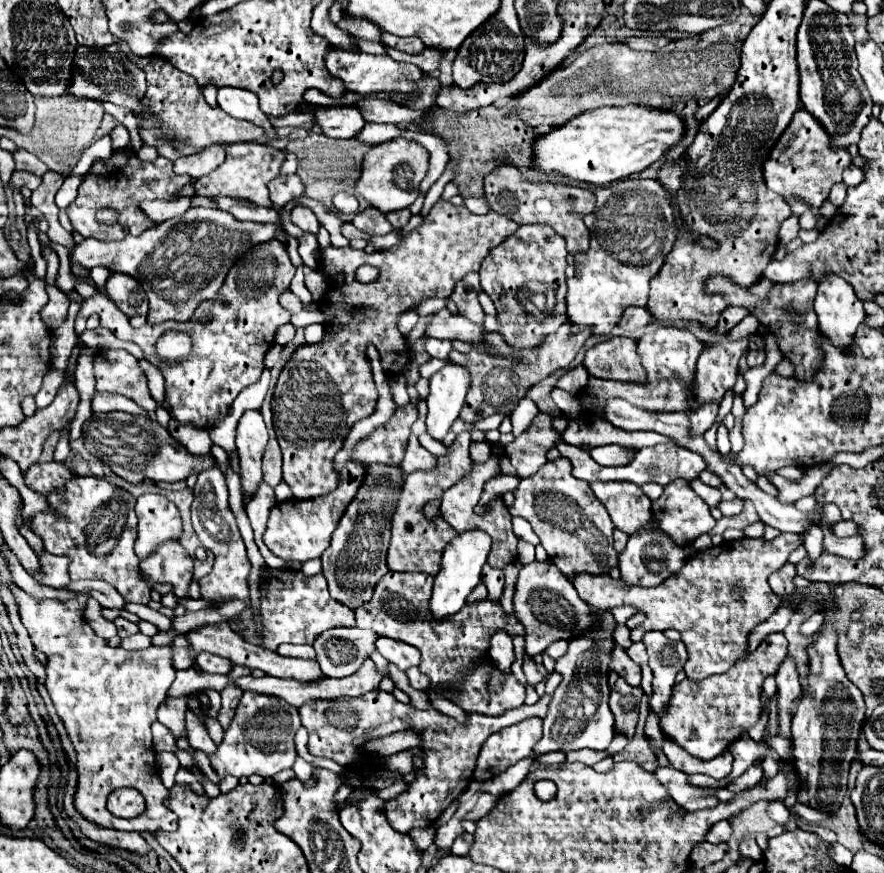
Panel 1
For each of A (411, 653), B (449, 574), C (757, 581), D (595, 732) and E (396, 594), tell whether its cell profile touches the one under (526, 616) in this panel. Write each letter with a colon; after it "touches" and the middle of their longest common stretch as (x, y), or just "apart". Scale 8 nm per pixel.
A: apart
B: apart
C: touches (580, 596)
D: touches (582, 629)
E: touches (519, 622)

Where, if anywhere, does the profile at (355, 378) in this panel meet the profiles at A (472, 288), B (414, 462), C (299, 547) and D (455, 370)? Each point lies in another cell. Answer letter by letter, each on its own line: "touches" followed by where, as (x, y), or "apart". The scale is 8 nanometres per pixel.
A: touches (461, 280)
B: apart
C: touches (339, 450)
D: apart

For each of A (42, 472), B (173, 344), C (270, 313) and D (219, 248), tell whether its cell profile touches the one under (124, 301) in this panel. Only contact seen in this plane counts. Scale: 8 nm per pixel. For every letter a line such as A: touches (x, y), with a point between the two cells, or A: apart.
A: apart
B: apart
C: touches (118, 307)
D: touches (140, 284)

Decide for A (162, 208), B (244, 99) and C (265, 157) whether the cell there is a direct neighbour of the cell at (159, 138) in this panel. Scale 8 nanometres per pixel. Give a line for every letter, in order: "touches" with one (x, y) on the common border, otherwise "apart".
A: apart
B: touches (245, 119)
C: touches (248, 140)

